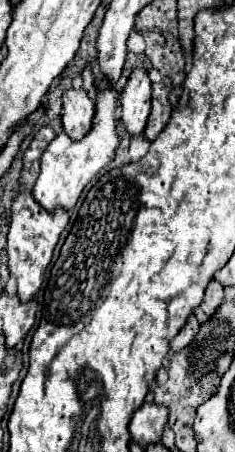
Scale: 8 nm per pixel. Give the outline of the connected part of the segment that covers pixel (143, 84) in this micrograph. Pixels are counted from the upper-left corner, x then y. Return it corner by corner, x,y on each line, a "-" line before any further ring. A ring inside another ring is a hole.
134,68
134,72
128,78
128,84
120,94
122,106
120,120
130,136
142,136
150,114
150,100
152,100
150,78
144,68

